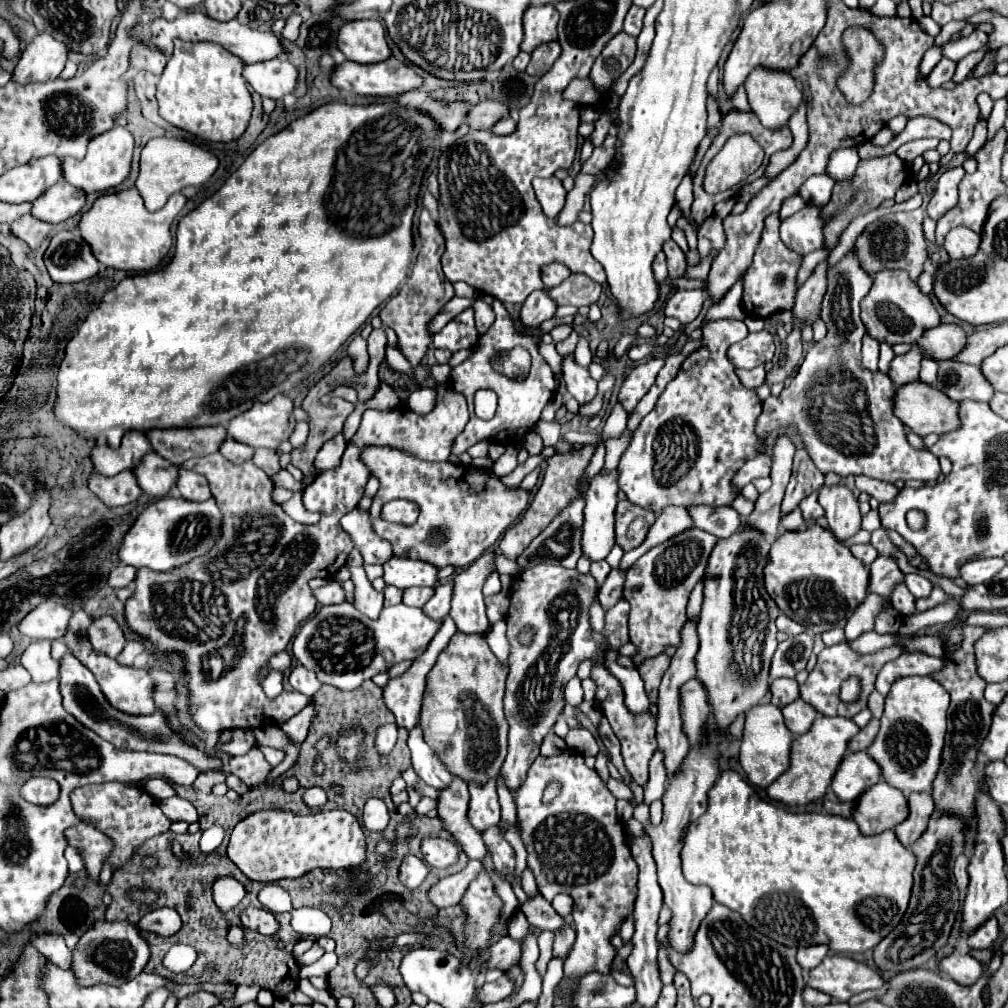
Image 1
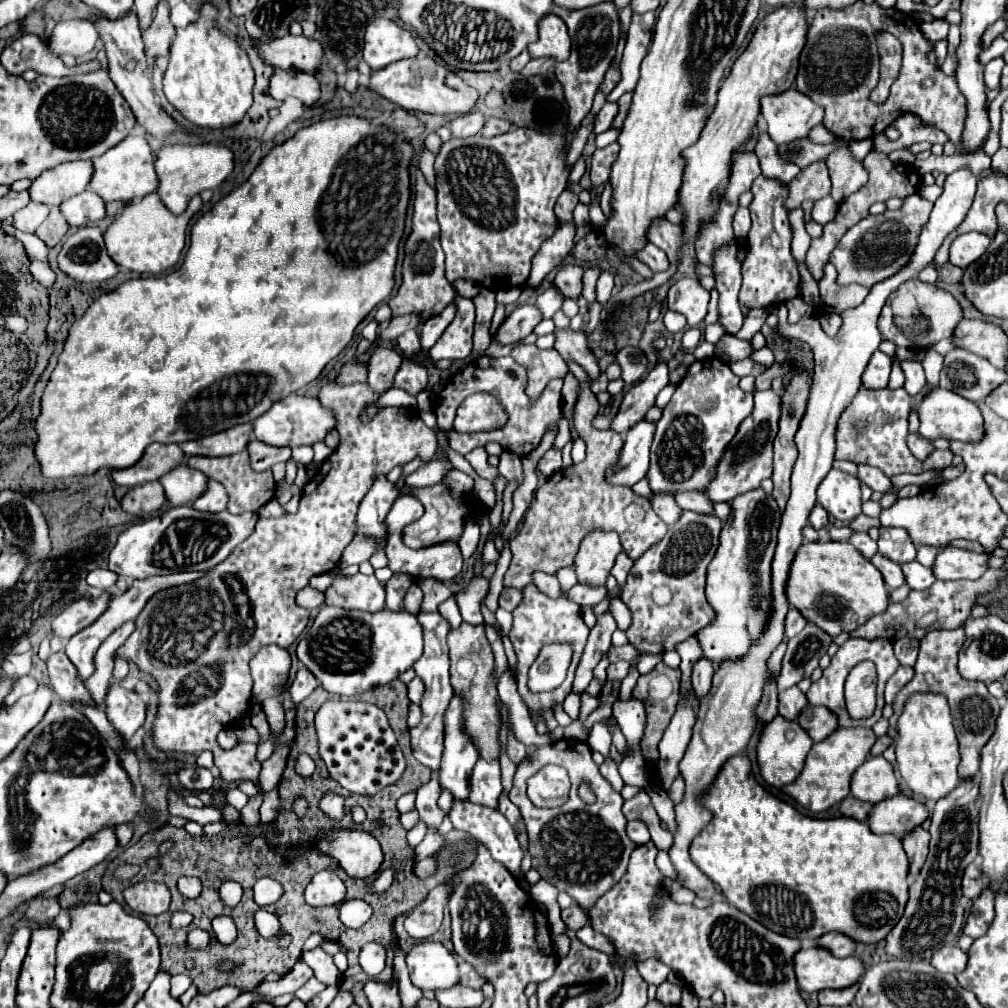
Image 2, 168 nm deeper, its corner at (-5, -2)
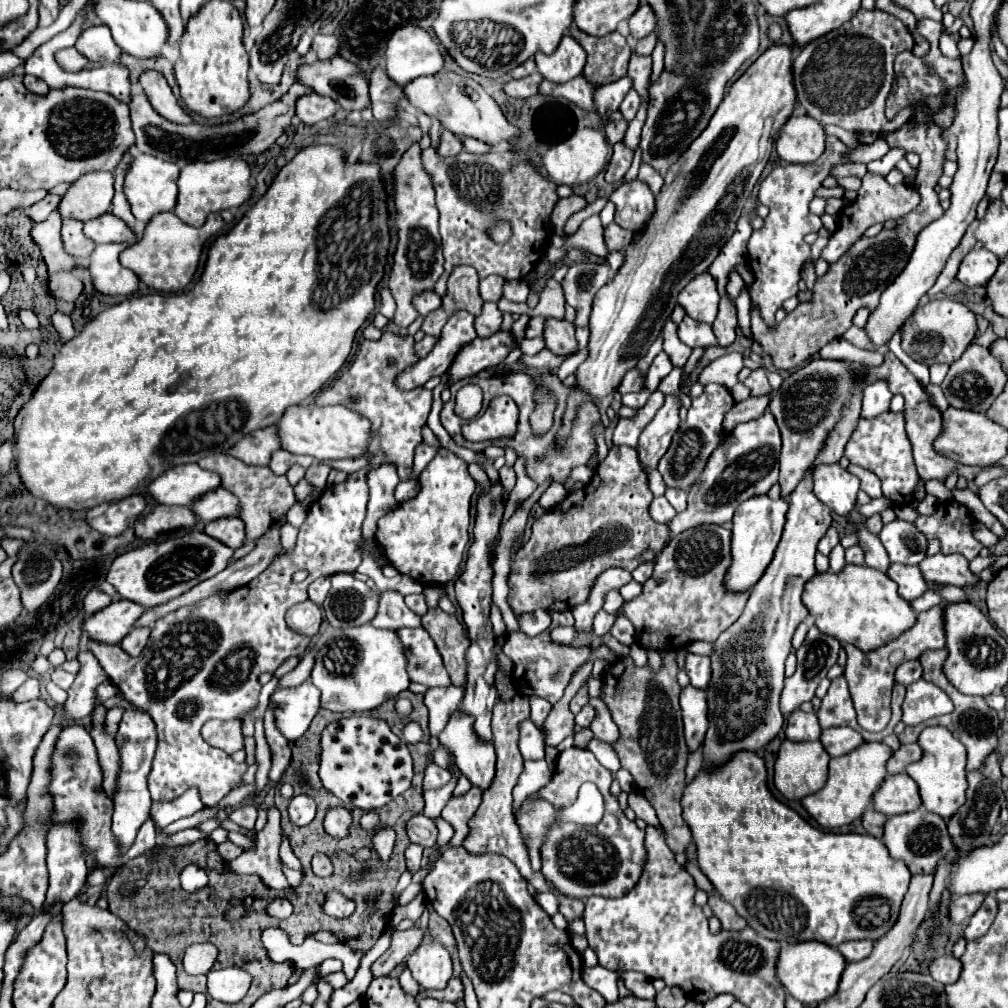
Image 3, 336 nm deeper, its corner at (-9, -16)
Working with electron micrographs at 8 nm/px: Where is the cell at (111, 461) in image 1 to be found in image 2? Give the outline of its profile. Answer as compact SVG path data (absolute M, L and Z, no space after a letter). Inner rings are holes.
M152 444L148 450L144 450L144 458L130 466L128 470L114 470L110 472L112 480L120 486L140 486L150 480L158 480L168 470L172 470L176 464L180 464L184 458L180 446L164 446L164 444Z

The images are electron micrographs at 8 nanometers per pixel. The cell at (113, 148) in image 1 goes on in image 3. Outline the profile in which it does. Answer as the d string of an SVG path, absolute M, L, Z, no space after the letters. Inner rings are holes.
M136 154L134 162L126 174L124 182L124 194L132 206L132 214L140 222L150 222L154 214L170 212L176 206L176 180L180 176L178 164L168 164L164 160L156 160L156 156L144 156Z

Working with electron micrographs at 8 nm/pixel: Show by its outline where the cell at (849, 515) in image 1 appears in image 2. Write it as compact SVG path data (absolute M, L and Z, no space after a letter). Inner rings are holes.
M830 470L818 486L818 502L838 522L852 522L862 514L860 480L840 470Z

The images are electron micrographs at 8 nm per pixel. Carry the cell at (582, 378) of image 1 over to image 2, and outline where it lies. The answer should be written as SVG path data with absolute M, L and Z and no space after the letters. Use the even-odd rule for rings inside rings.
M556 330L556 344L554 348L558 350L558 354L566 360L566 362L576 362L584 368L584 372L588 374L590 384L594 384L600 378L600 366L598 360L594 358L590 346L588 346L588 338L582 332L574 332L574 330L564 330L558 332Z

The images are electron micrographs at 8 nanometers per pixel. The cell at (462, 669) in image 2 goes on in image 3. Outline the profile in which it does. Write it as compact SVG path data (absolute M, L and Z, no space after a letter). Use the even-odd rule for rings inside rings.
M428 608L428 612L422 616L422 628L434 640L452 684L466 684L466 650L470 640L456 616L446 614L440 608Z

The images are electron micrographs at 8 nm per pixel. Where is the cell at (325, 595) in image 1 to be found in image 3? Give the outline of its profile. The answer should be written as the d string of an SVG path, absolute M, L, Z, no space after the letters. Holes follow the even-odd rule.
M310 600L300 602L300 604L294 604L294 606L288 610L288 614L286 614L286 624L288 624L288 628L292 628L294 632L312 638L314 634L318 634L318 628L320 628L320 624L322 624L320 606L316 606L316 604L310 602Z

